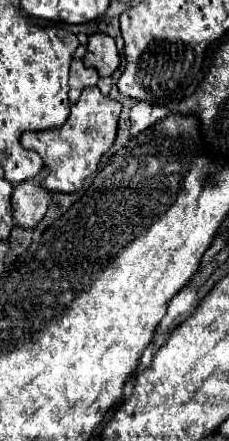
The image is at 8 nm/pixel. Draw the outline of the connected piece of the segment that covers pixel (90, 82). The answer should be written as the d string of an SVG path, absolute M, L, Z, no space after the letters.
M80 58L72 60L70 66L70 102L74 104L80 98L80 92L86 86L94 86L98 82L98 72L94 68L86 68Z

